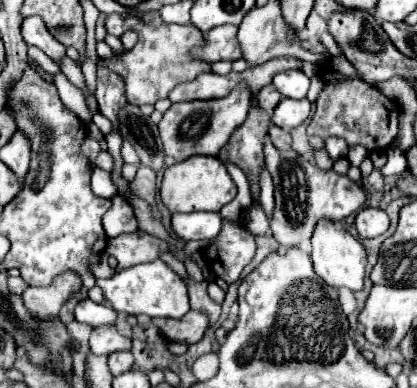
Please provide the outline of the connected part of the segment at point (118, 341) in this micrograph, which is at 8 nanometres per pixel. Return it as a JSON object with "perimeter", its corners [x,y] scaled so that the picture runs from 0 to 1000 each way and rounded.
{"perimeter":[[[245,840],[245,845],[221,851],[211,892],[216,892],[216,907],[230,918],[264,918],[269,907],[312,902],[317,881],[312,871],[288,866],[278,840]]]}

